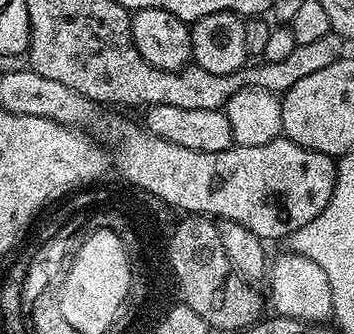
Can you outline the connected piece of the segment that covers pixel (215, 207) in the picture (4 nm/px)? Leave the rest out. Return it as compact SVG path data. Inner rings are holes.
M119 115L105 116L99 123L99 135L98 138L113 152L114 166L115 163L119 166L120 173L128 179L126 182L130 186L156 195L176 212L183 211L179 213L202 213L219 221L237 221L237 225L245 225L264 241L286 240L297 229L301 229L301 225L309 225L309 221L316 219L333 197L336 160L325 153L305 149L286 137L269 141L269 145L233 145L217 153L201 153L197 149L185 149L185 145L173 145L173 141L165 141L148 131L146 126L139 124L138 127Z

